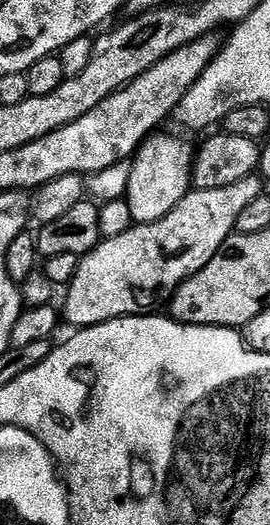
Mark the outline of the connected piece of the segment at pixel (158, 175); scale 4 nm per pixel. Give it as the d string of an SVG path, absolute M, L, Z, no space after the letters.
M162 133L147 138L130 162L130 179L124 205L130 209L133 221L138 224L155 222L168 216L168 212L172 212L172 208L176 208L176 204L180 204L180 200L184 200L184 196L192 189L190 177L194 171L195 151L192 146L190 150L184 139L169 138Z

